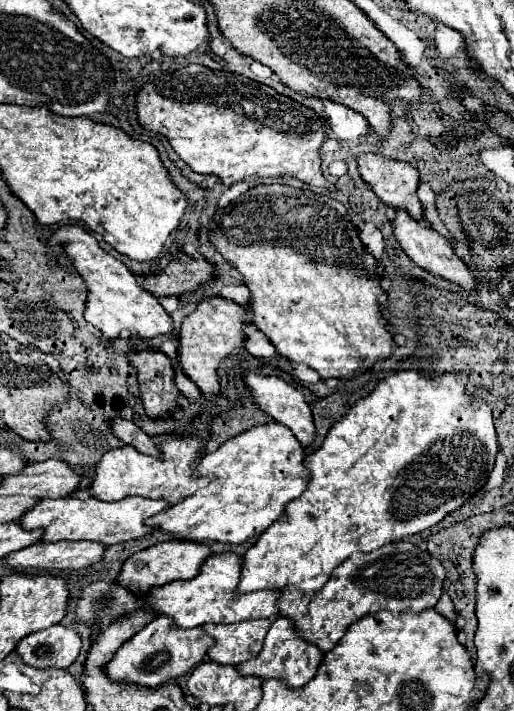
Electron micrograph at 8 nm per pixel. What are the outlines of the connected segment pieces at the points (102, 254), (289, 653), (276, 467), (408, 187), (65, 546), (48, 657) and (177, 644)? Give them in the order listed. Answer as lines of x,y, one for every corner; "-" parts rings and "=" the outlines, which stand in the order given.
62,227
50,237
50,245
64,245
66,253
70,255
76,269
84,277
88,285
88,301
84,317
88,323
98,327
108,341
120,337
122,331
130,331
140,339
152,339
156,335
170,335
172,333
172,317
164,311
164,307
156,301
154,295
144,291
138,283
134,273
116,257
106,253
96,237
82,227
=
278,617
272,623
272,627
270,627
270,631
268,631
268,635
264,639
264,647
258,653
258,657
254,657
254,659
238,665
238,671
244,677
252,677
254,675
254,677
260,677
260,679
278,679
278,681
286,683
288,687
298,689
298,687
304,687
316,675
318,665
322,661
322,655
324,653
318,647
314,647
314,645
298,639
298,635
296,635
290,619
=
280,423
258,425
228,439
218,451
206,453
194,473
196,477
208,477
210,483
188,499
150,517
146,521
148,527
176,539
246,543
284,517
288,503
300,497
308,485
304,447
=
362,153
358,157
362,179
390,207
406,209
416,221
424,217
422,203
416,195
420,173
408,163
398,163
382,155
=
92,541
34,543
4,557
14,569
82,569
100,561
106,545
=
54,625
24,637
16,645
14,653
18,653
22,661
30,667
66,669
68,665
74,663
80,649
82,649
82,641
76,629
=
158,615
114,653
112,661
106,663
104,667
104,673
108,675
108,679
118,683
132,683
132,685
156,689
162,683
168,683
186,675
190,669
202,663
206,651
212,645
214,645
214,639
206,635
202,629
194,627
194,629
180,631
172,627
172,619
164,619
164,615

